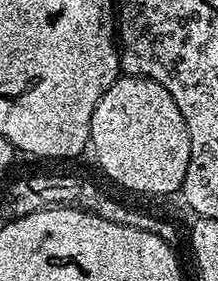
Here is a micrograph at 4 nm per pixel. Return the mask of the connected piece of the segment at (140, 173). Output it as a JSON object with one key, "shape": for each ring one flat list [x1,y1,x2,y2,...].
{"shape":[[121,75,101,95,91,120,90,148,95,148,95,157,103,168,103,173,111,181,116,181,123,189,132,189,135,193,175,193,183,187,185,171,189,171,189,131,185,127,185,119,181,119,181,111,177,111,177,103,173,103,173,95,161,87,161,83,153,83,144,77]]}

